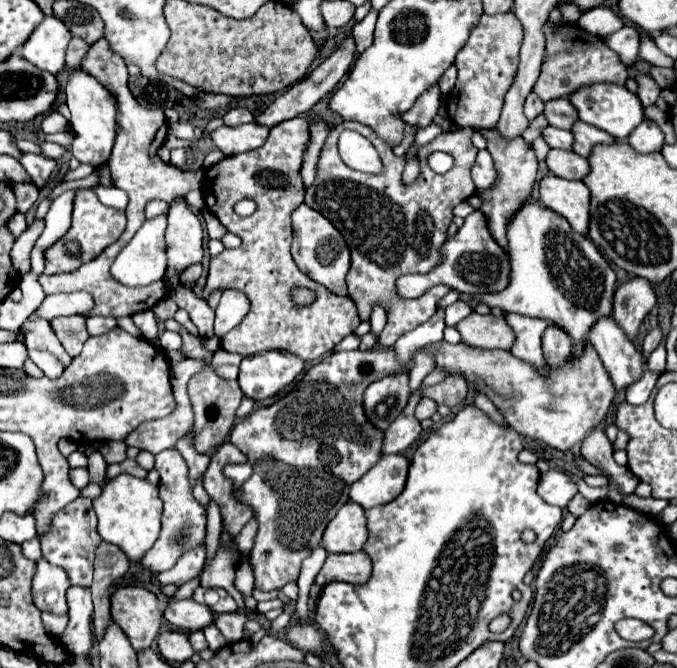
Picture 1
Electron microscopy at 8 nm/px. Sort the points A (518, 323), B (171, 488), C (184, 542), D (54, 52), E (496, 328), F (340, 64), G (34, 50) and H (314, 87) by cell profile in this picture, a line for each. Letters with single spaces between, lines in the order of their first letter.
A
B C
D G
E
F H

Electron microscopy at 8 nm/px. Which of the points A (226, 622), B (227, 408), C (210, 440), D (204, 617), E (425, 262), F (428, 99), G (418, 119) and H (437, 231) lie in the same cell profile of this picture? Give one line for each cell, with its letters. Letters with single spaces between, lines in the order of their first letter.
A
B C
D
E H
F G

